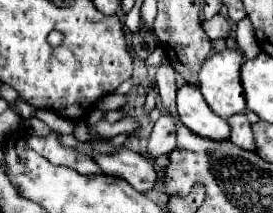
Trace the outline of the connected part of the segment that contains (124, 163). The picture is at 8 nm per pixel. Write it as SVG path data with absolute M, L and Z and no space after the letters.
M121 147L115 155L97 155L95 163L103 169L105 175L125 179L133 189L147 193L155 187L159 175L151 159Z

